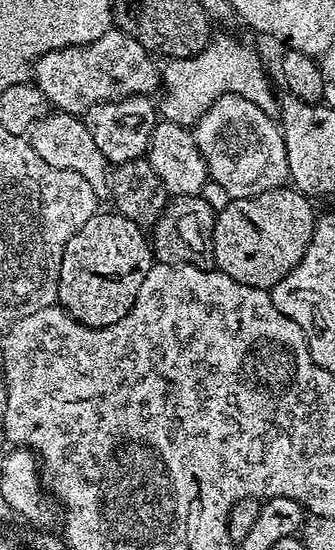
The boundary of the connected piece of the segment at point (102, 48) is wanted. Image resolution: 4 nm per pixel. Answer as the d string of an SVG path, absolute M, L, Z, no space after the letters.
M115 28L85 46L67 46L51 50L36 59L32 67L34 84L46 96L49 107L61 114L82 116L92 106L130 94L155 95L162 74L155 66L153 55L129 34Z

